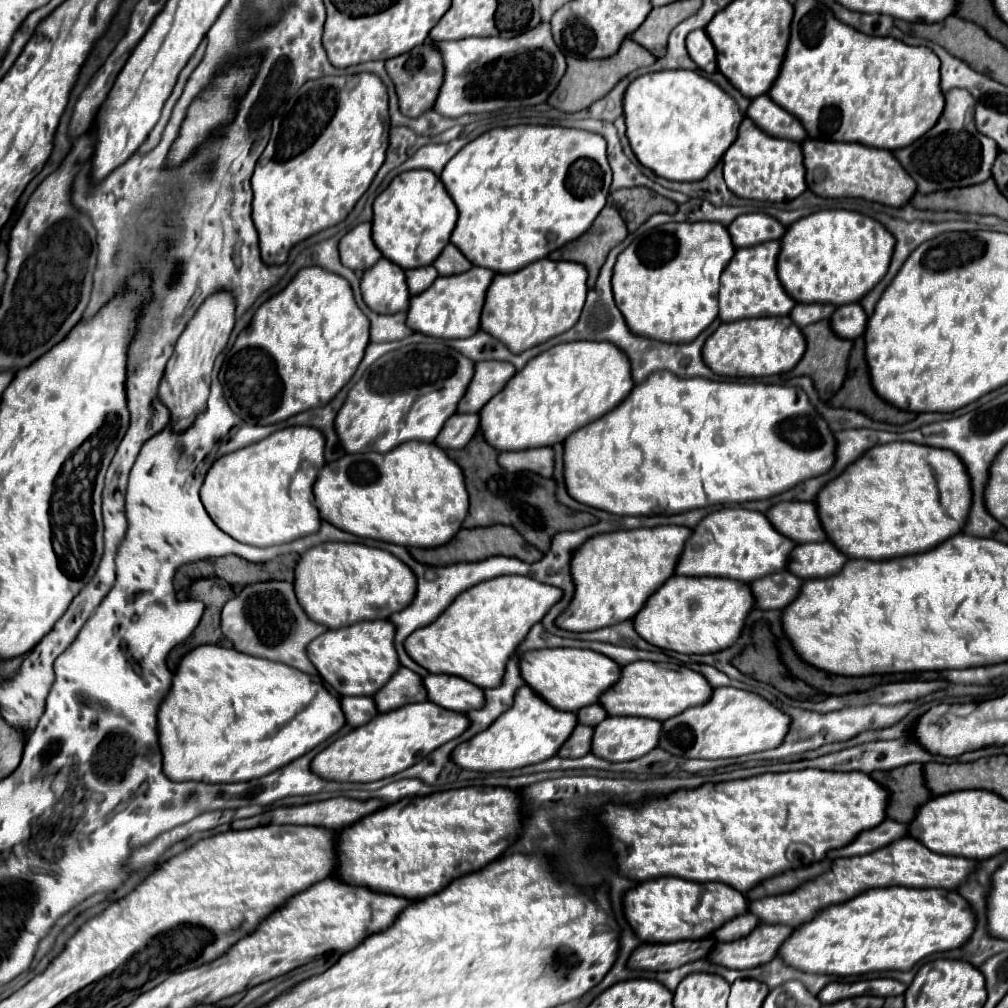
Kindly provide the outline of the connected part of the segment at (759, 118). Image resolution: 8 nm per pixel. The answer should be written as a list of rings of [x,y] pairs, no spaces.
[[[768,95],[756,97],[746,115],[752,117],[752,121],[756,121],[756,125],[760,125],[760,129],[772,137],[788,137],[790,141],[798,143],[808,137],[800,121],[796,121],[796,117],[792,117],[788,111],[780,109],[780,105],[776,105]]]

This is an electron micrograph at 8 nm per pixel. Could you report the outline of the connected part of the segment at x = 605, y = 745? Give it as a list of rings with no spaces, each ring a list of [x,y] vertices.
[[[606,717],[594,727],[592,753],[606,761],[632,761],[658,745],[660,723],[644,717]]]

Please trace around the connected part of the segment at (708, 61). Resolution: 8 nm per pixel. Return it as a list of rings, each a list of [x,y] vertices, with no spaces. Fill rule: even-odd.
[[[698,29],[698,31],[692,31],[688,37],[686,37],[686,49],[692,57],[692,61],[706,73],[714,73],[718,67],[716,67],[716,49],[712,45],[712,41],[708,39],[708,35]]]

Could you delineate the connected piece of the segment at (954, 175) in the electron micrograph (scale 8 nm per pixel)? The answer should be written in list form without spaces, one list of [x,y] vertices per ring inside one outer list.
[[[952,89],[946,93],[946,107],[940,121],[912,145],[894,151],[894,157],[916,181],[918,193],[928,195],[934,191],[968,187],[984,183],[992,177],[992,165],[998,155],[996,141],[978,133],[974,125],[974,97],[964,89]]]

